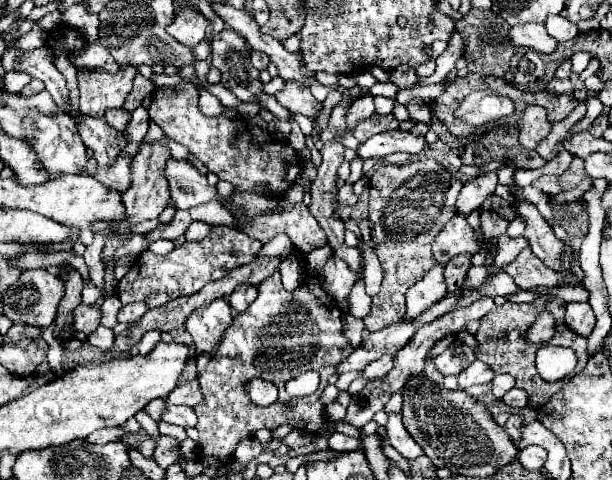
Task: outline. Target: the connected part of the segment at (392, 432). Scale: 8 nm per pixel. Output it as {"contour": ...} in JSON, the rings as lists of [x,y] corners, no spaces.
{"contour":[[[389,414],[389,420],[385,424],[385,432],[387,432],[387,440],[389,444],[405,458],[417,458],[419,454],[423,454],[421,446],[411,438],[411,434],[405,430],[403,422],[401,422],[401,414]]]}

